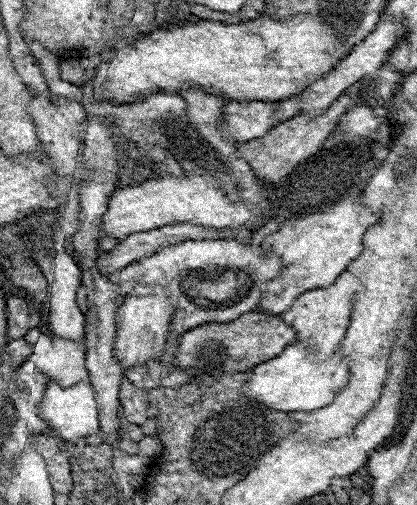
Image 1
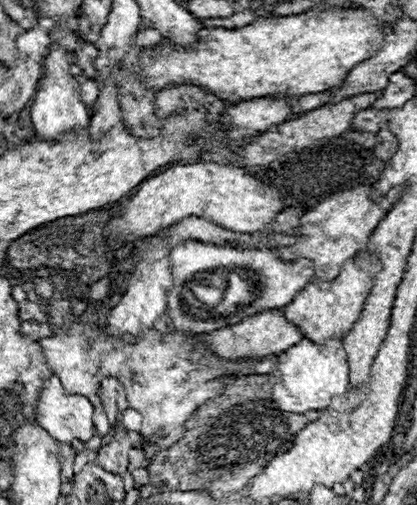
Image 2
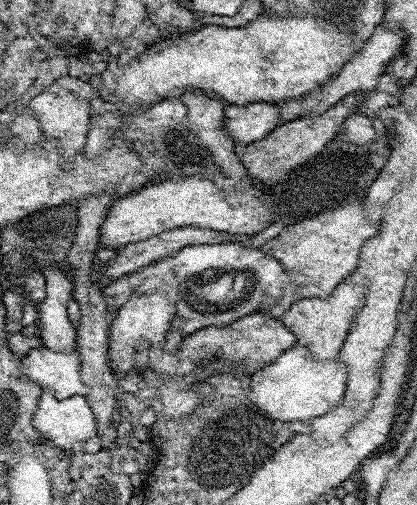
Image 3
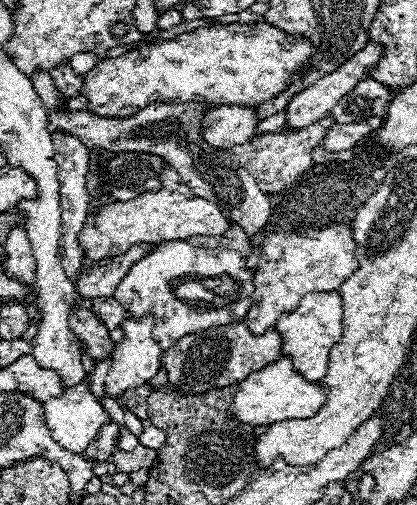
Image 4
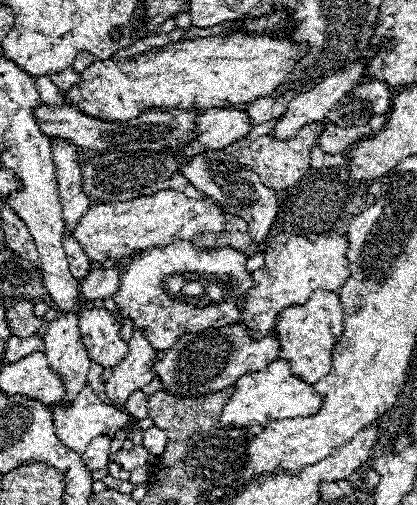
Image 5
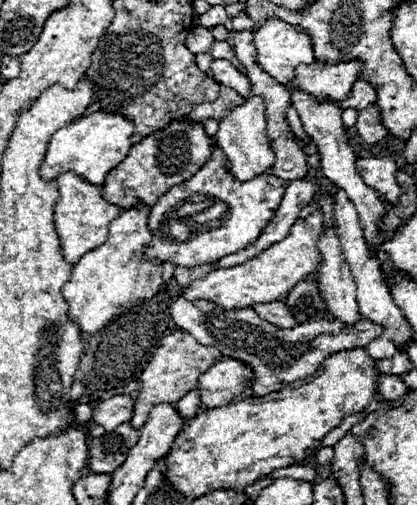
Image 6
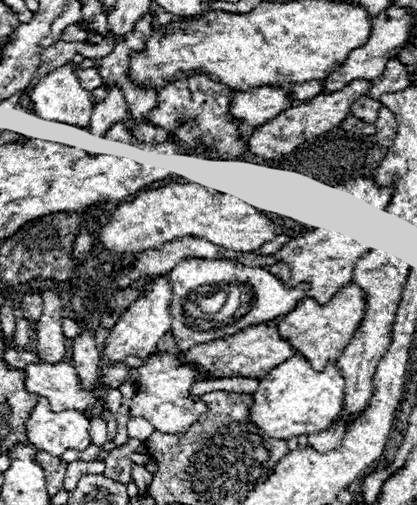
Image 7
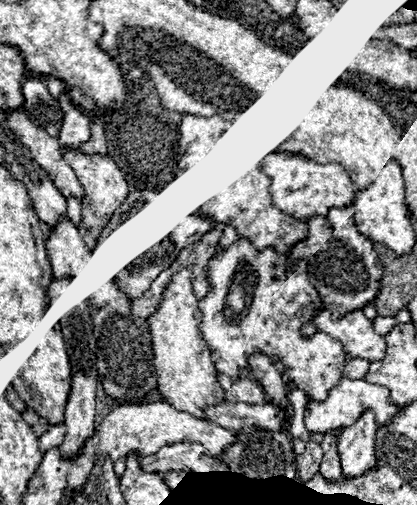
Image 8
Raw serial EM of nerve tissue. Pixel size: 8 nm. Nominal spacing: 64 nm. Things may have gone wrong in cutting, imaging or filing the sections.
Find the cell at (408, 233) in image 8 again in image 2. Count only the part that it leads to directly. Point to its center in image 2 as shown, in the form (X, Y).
(309, 374)

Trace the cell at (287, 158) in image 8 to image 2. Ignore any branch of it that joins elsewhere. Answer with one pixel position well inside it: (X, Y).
(324, 310)

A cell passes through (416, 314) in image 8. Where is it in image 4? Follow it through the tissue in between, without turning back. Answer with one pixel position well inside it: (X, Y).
(151, 438)

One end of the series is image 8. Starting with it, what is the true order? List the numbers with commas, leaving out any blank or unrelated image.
8, 5, 4, 6, 1, 3, 7, 2

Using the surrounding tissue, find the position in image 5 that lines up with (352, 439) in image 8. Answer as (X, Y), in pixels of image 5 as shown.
(31, 375)

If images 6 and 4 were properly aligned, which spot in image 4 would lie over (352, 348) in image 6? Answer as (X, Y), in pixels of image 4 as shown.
(106, 114)

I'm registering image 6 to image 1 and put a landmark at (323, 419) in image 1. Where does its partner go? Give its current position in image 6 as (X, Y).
(47, 123)

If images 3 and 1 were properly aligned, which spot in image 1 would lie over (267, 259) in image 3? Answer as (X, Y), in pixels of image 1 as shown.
(269, 255)

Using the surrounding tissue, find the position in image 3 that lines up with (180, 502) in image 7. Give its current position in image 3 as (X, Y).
(185, 488)

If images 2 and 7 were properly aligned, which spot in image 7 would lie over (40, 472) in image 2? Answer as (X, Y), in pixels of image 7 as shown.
(25, 482)

